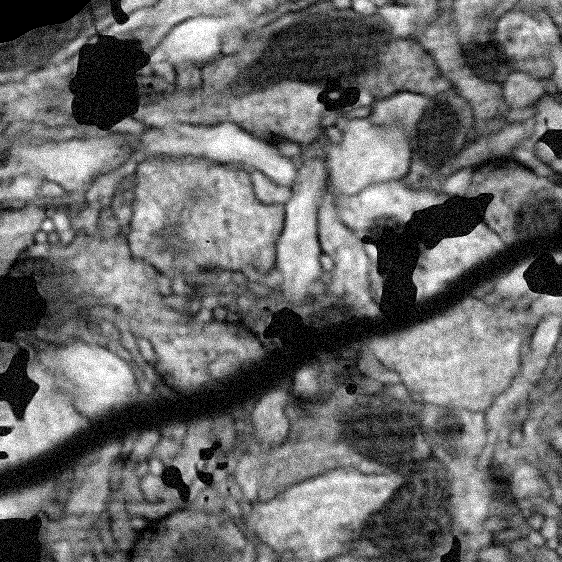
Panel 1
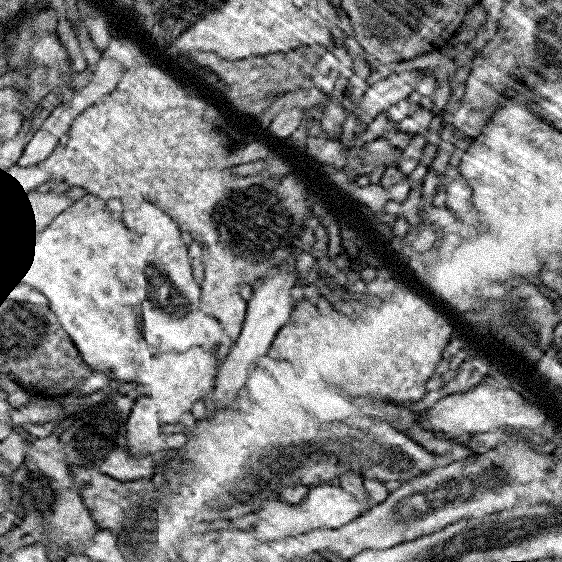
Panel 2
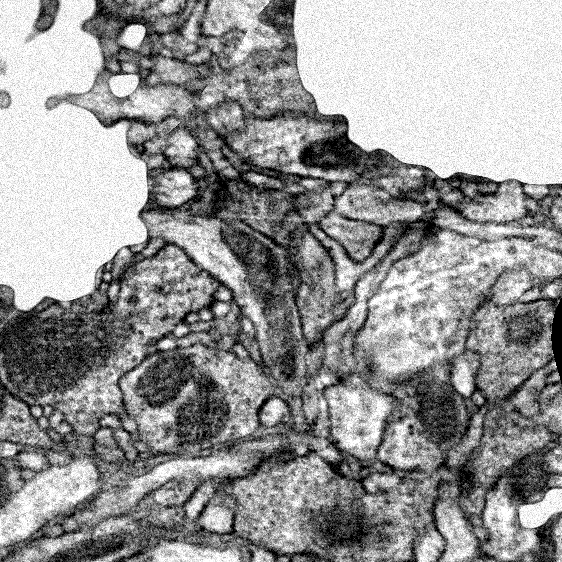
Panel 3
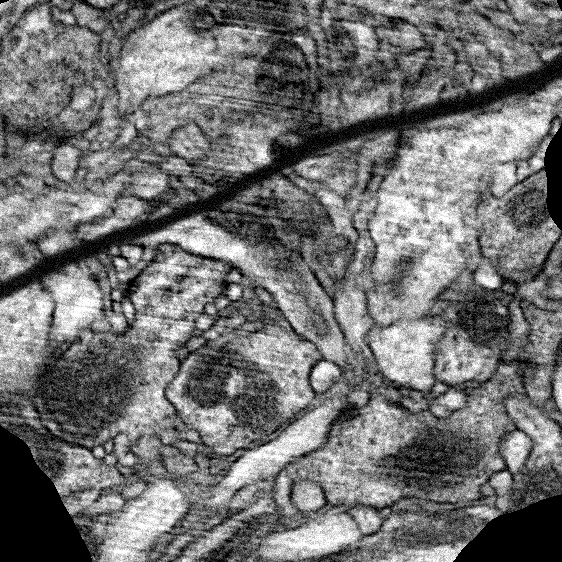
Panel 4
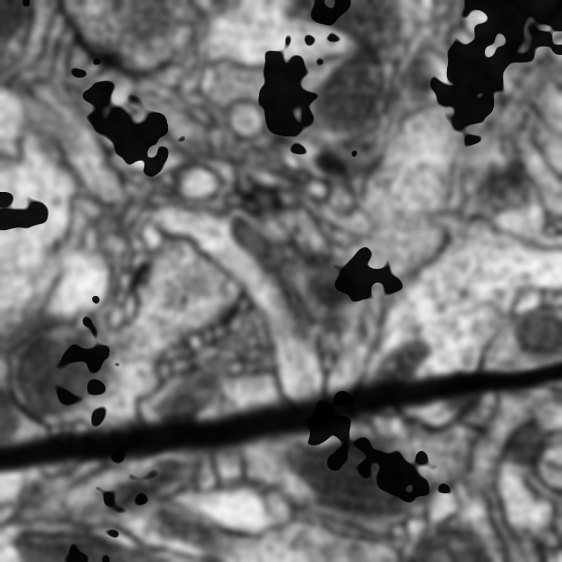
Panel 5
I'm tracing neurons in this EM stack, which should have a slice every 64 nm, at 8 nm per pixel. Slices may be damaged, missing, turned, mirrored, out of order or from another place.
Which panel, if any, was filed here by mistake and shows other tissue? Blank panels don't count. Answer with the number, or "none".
none

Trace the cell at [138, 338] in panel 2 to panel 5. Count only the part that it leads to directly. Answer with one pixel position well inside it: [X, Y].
[436, 328]

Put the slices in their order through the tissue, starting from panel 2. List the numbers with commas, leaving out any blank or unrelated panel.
2, 1, 5, 4, 3

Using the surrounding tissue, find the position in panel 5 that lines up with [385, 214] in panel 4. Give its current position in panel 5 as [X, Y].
[405, 308]

